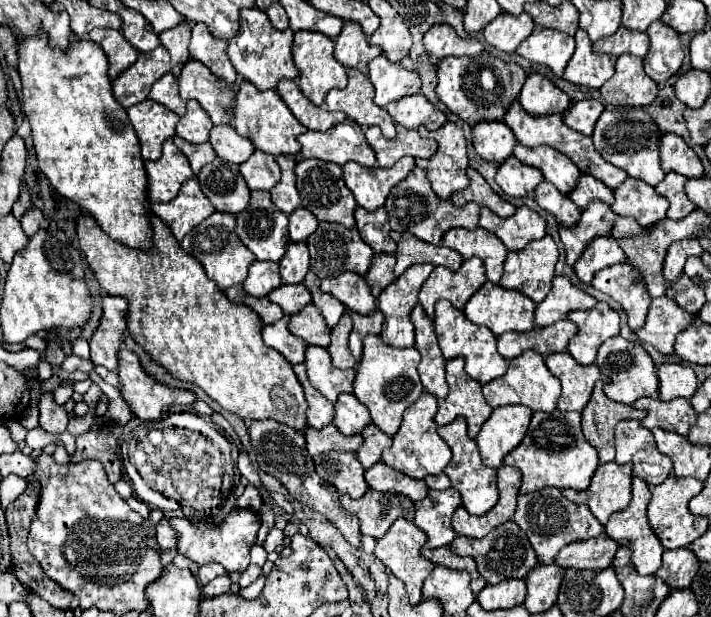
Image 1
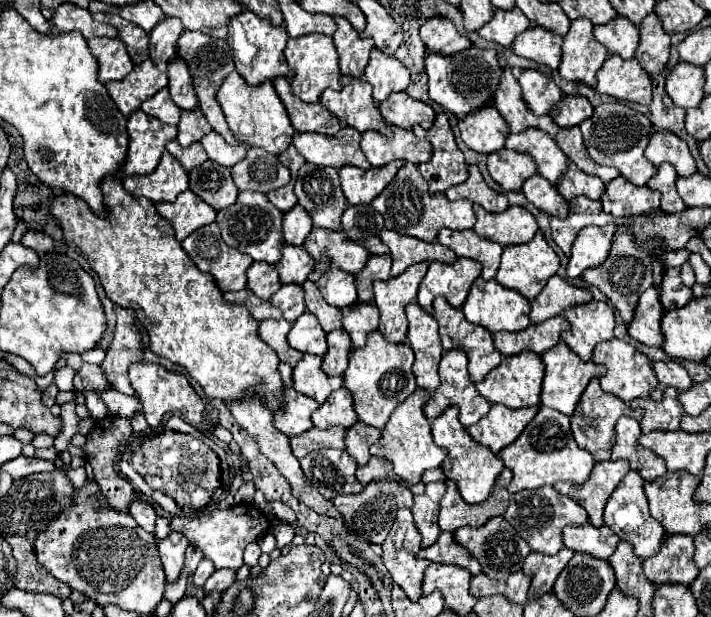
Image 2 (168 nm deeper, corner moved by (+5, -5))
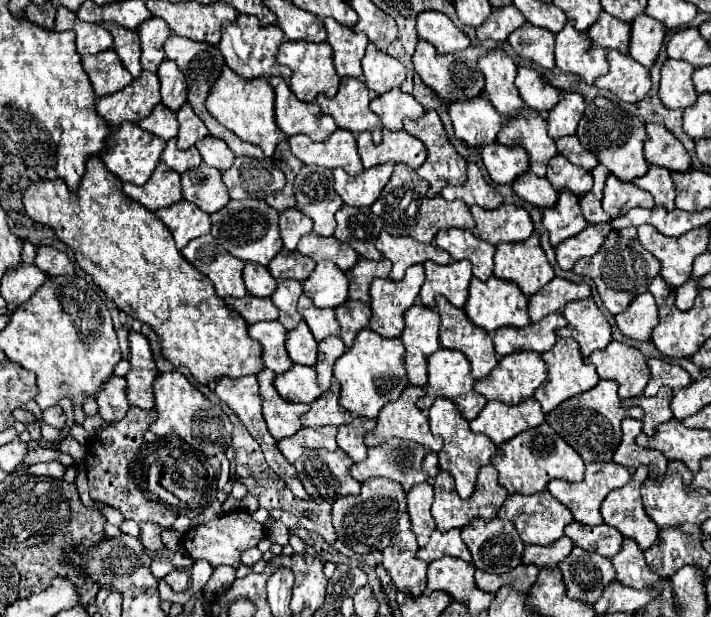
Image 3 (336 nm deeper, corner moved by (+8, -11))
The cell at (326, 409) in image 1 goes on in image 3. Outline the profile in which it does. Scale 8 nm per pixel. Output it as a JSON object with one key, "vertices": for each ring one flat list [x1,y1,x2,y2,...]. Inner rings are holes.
{"vertices":[[273,371,259,373,259,393,263,397,263,417,267,421,269,433,273,439,291,437,301,429,301,415,309,411,309,405,305,403,289,403,277,395,277,389,273,389]]}

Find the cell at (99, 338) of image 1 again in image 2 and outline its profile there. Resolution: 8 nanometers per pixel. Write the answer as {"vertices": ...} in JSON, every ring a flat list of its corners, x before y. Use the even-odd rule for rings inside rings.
{"vertices":[[116,305,116,317,116,333,102,363,102,369,108,373,108,379,116,391,134,397,134,389,128,379,128,369,132,363,138,363,144,357,140,343,142,337,136,327,136,317,132,309]]}

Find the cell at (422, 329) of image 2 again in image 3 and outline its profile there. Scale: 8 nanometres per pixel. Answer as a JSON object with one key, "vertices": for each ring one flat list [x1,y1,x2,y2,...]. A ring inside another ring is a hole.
{"vertices":[[419,301,405,313,405,329,401,333,405,345,405,367,411,385,425,387,427,383,427,357,433,355,439,345,439,315,427,309]]}

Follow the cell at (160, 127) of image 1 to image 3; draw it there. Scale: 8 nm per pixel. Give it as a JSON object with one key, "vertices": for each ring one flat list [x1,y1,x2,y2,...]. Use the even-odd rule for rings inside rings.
{"vertices":[[123,123,109,139,109,151,101,155,105,167,117,175,121,181,129,181,135,185,145,185,159,163,159,155,165,149,165,139,157,135,149,135,149,131,141,129,137,123]]}

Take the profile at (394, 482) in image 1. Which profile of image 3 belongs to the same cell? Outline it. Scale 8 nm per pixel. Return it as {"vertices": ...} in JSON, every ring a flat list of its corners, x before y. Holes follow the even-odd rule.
{"vertices":[[387,439,383,445,371,447,369,457,351,467,351,475,359,483,369,477,387,477,399,481,405,491,411,491,417,483,429,479,421,469,423,457,425,449,421,445,403,439]]}

